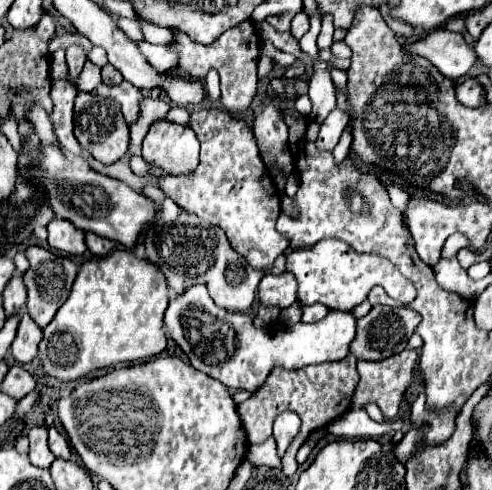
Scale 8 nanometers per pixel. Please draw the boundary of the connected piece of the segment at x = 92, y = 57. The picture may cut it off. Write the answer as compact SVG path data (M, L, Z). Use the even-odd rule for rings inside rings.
M98 46L93 47L93 49L87 53L87 59L101 68L108 64L106 51Z

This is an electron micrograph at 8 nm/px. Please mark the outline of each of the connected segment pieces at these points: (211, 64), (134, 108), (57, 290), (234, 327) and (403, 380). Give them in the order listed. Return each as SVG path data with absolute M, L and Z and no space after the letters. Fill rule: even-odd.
M232 27L224 31L210 45L194 43L182 31L174 31L174 29L170 29L170 31L174 35L174 41L166 47L180 55L178 69L184 71L186 75L190 75L192 79L198 79L198 81L204 81L206 73L210 69L216 69L220 73L220 87L222 87L222 99L220 101L222 101L222 105L232 113L244 113L256 95L256 83L258 83L256 63L260 57L260 41L256 37L246 37L240 27Z
M122 81L120 85L100 83L94 93L102 95L102 97L108 97L108 99L116 99L122 105L122 111L124 111L124 117L126 117L128 123L136 123L138 121L140 103L146 99L142 89L138 89L138 87L134 87L132 83L126 83L126 81Z
M26 247L26 257L28 257L28 271L24 273L24 283L28 289L28 303L26 309L30 313L30 317L44 329L52 317L56 315L58 307L68 299L70 295L70 287L72 281L78 273L78 265L74 261L70 261L68 257L60 257L56 253L52 253L50 249L42 249L42 247Z
M192 285L176 295L166 309L166 331L188 355L190 365L206 375L218 379L230 389L256 391L262 387L274 367L300 369L324 361L340 361L348 355L348 345L356 333L356 319L350 313L330 311L322 321L296 323L280 331L254 327L252 317L244 313L230 313L216 307L206 285Z
M404 349L398 355L392 355L384 361L358 361L358 373L360 373L360 383L354 391L350 409L364 409L366 403L374 401L380 411L384 413L386 419L396 419L398 417L398 403L404 395L404 391L408 389L408 385L412 383L412 375L414 375L414 367L416 367L416 359L418 353L412 349Z

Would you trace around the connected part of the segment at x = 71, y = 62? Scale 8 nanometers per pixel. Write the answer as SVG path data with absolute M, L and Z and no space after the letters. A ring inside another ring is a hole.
M72 45L66 49L66 61L68 61L68 67L70 67L70 81L76 83L76 77L80 75L84 63L86 63L86 53L82 47L78 45Z

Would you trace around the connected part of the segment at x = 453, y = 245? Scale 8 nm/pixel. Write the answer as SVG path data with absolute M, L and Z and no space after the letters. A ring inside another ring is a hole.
M461 233L452 234L445 242L443 249L449 249L449 259L452 258L462 248L469 248L469 241Z

